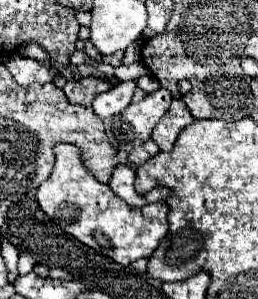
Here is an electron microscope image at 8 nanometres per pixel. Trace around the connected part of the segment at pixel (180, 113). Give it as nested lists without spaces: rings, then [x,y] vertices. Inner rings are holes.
[[[174,99],[168,113],[158,121],[158,125],[152,131],[152,141],[156,141],[156,145],[160,147],[160,151],[170,151],[174,147],[174,141],[178,137],[178,133],[190,125],[194,121],[194,117],[188,113],[186,103],[182,99]]]

